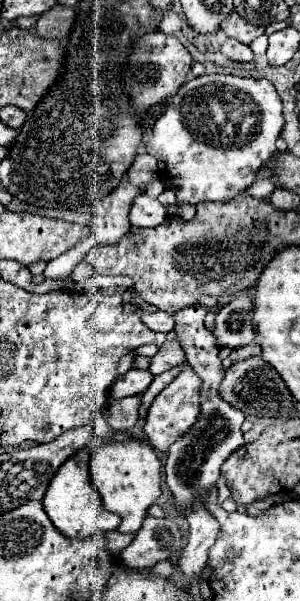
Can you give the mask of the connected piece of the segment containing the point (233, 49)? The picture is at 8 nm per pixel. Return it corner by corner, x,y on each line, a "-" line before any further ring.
228,38
224,44
222,44
222,54
230,60
236,60
236,62
250,62
252,60
252,50
250,46
238,42
236,38

